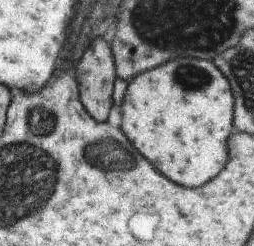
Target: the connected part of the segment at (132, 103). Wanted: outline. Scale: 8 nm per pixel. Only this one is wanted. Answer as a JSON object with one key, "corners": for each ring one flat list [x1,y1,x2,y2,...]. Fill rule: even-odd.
{"corners":[[174,57,174,59,170,59,170,61,166,61,166,63,158,65,158,67,154,67,154,69,150,69,150,71,138,73,138,75,135,75,134,79,128,83,128,87,125,89,120,105,120,129,122,129,122,133,128,137,128,141,134,145,134,149,136,149,136,151,146,159,146,161,150,161,150,165,152,165,158,173,162,173,166,179,174,181,176,185,198,187,198,185,206,183,210,177,214,177,214,175,222,169,222,165,224,165,228,159,228,151,226,151,227,139,230,135,230,131,232,131,232,111,228,109,230,105,232,105,232,93,230,93,228,81,224,79,224,75,222,75,222,73,220,73,220,71,218,71,210,61,204,61,204,59,192,59,192,57]]}

